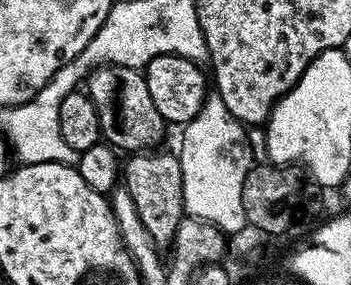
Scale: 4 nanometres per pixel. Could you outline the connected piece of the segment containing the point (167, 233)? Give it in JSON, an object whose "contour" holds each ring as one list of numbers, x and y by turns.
{"contour":[[140,151,129,161,125,160,122,165,122,185,130,191,134,199,134,207,138,207,138,219,142,219,142,227,150,231,150,239,156,248,164,251,171,246,174,235,178,231,178,225,185,217,184,200,182,199,182,167,180,158,175,152,160,153,161,151]]}

